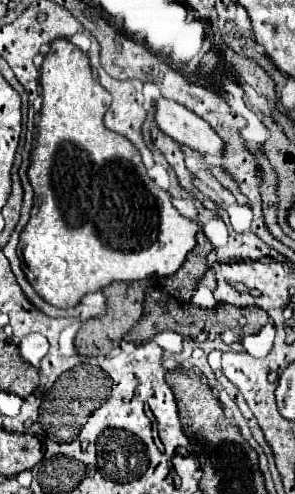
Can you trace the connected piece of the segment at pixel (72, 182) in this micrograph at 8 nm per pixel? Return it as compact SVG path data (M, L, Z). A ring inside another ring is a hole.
M63 38L55 40L51 44L49 54L43 60L39 82L41 82L41 88L43 88L41 90L43 92L43 106L41 106L41 116L39 116L39 124L37 124L37 144L31 152L31 166L29 166L29 172L27 172L29 182L33 186L33 192L35 192L35 204L33 204L33 210L31 210L31 220L25 226L25 230L21 232L21 240L19 240L19 250L21 250L23 262L27 266L25 276L27 276L29 284L33 286L33 290L45 302L49 302L57 308L73 308L85 294L97 292L97 290L109 286L111 282L133 282L133 280L145 280L145 278L151 278L151 276L171 276L171 274L175 274L181 268L181 264L185 262L187 252L191 252L193 246L195 246L195 234L199 230L199 224L181 216L173 208L171 196L165 190L161 190L147 176L147 170L141 162L139 150L125 136L119 136L117 132L111 132L103 126L103 114L107 112L107 102L111 102L111 96L93 78L89 58L77 46L73 46L71 42L67 42Z

